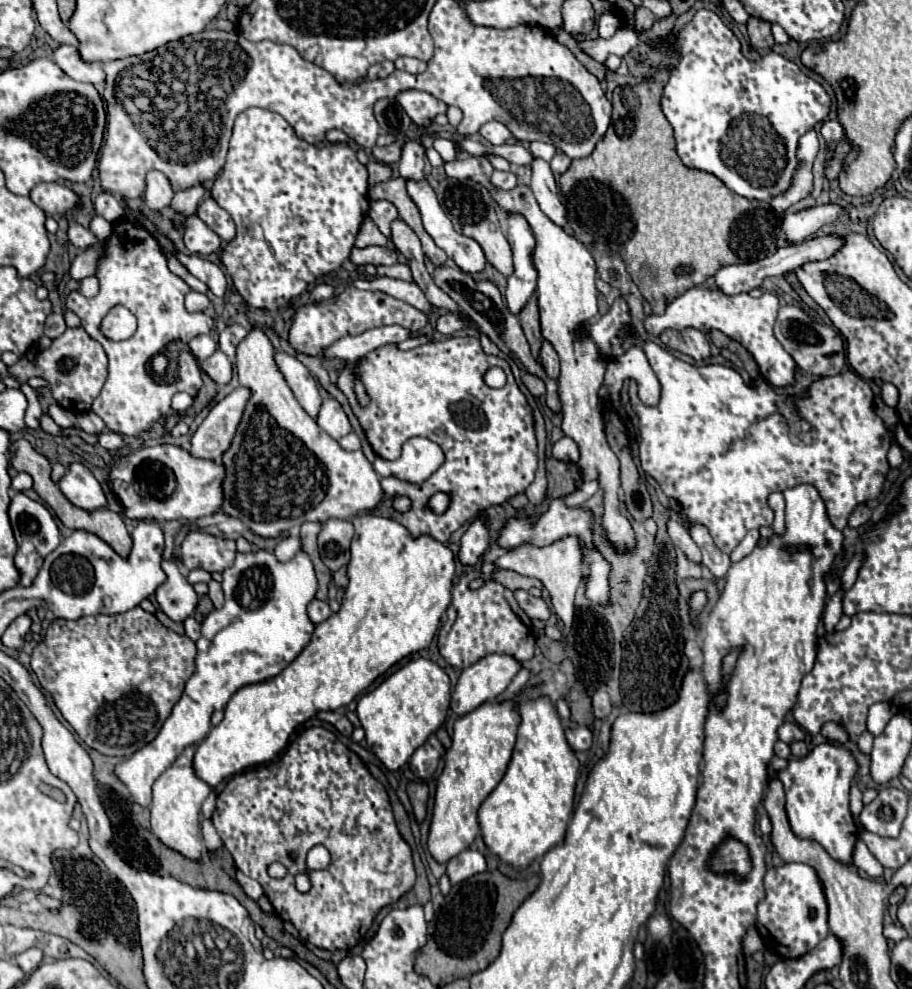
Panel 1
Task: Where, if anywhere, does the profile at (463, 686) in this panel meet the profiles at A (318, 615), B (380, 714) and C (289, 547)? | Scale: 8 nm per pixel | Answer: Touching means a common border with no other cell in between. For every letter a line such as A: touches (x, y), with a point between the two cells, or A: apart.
A: apart
B: touches (450, 700)
C: apart

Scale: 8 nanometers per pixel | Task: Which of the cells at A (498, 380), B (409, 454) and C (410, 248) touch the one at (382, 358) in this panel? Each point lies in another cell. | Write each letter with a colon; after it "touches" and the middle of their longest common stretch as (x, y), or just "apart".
A: touches (488, 371)
B: touches (407, 440)
C: apart

